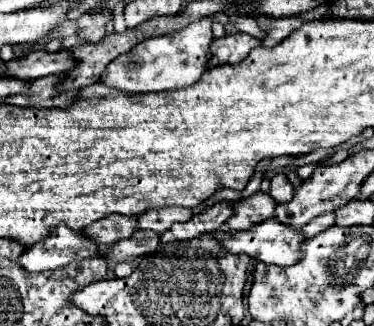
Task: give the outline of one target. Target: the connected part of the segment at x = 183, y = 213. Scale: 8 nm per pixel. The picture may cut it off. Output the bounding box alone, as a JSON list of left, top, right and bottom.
[137,207,193,235]

